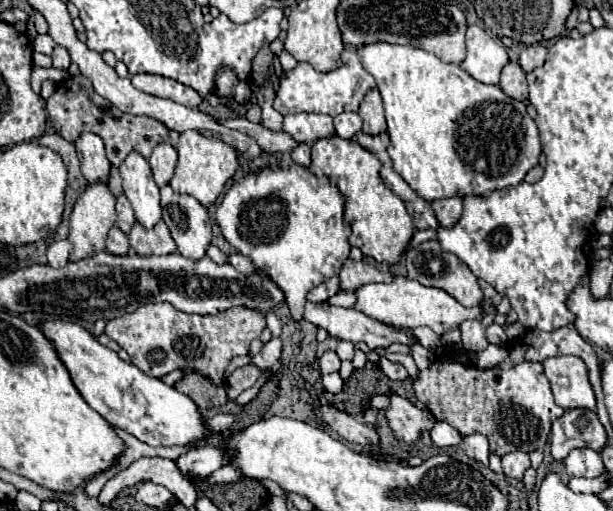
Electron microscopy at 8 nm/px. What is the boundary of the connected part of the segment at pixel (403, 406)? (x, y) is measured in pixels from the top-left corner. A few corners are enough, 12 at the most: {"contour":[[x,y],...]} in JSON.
{"contour":[[394,392],[384,416],[398,442],[416,444],[434,416]]}

